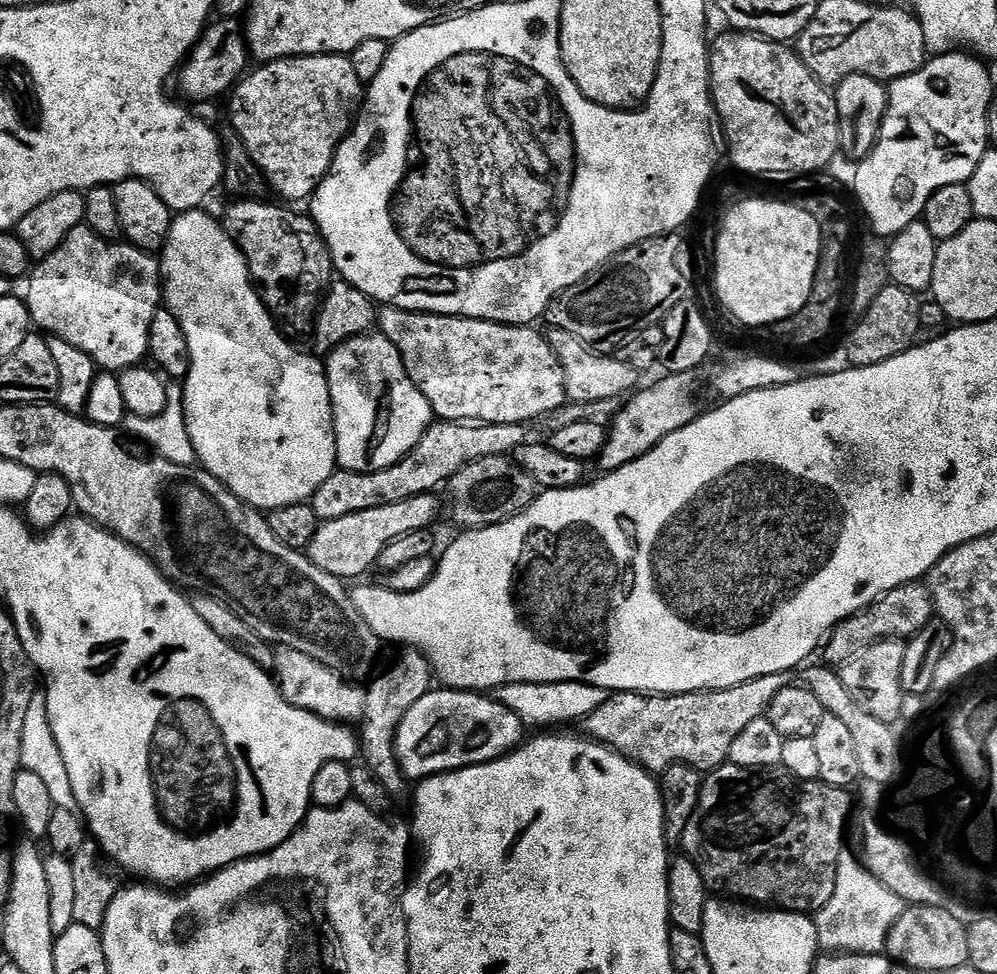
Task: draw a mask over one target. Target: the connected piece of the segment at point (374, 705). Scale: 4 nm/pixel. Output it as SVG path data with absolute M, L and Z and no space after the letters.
M415 650L401 652L404 653L372 685L367 685L366 710L358 728L359 735L362 737L363 763L393 794L399 794L404 784L406 785L404 771L400 769L400 763L396 757L398 726L402 726L406 714L410 714L410 706L414 706L418 698L422 698L434 688L432 684L434 669L428 658Z

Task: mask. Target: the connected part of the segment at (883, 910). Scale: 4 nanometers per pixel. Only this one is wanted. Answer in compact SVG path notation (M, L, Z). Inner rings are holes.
M844 851L838 862L838 882L834 895L820 912L815 913L816 929L821 949L829 953L857 952L867 956L879 956L885 951L888 935L904 913L906 904L893 890L868 871L851 851Z

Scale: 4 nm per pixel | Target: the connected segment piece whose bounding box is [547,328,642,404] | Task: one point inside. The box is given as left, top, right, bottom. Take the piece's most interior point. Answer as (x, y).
(589, 376)

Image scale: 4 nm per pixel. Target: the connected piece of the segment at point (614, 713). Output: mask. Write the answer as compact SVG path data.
M779 672L778 674L766 674L762 678L754 678L750 682L742 682L733 688L719 688L713 692L687 692L686 694L678 694L677 696L658 696L655 694L645 694L642 692L618 692L609 695L606 702L602 702L602 706L598 706L598 710L594 710L594 714L590 714L582 721L582 728L585 728L587 735L595 740L598 744L605 744L608 748L614 749L619 756L625 756L627 760L634 764L645 768L647 772L653 774L662 774L670 766L675 764L688 764L691 768L698 769L701 774L707 774L721 768L722 765L729 763L728 755L730 754L730 746L738 739L738 734L742 734L742 730L746 730L746 726L750 726L750 722L765 719L770 702L774 702L774 697L782 694L782 690L793 687L794 678L792 672Z

